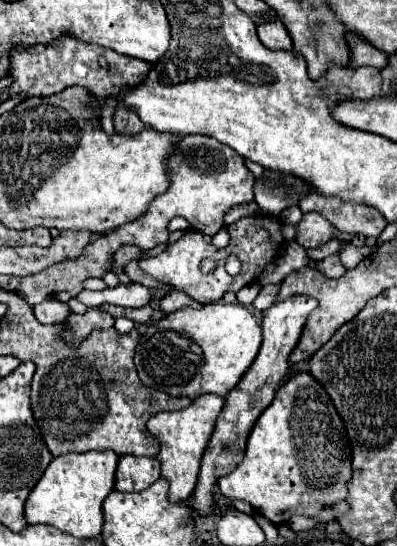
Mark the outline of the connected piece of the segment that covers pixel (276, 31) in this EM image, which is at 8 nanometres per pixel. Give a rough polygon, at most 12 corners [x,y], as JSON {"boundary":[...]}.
{"boundary":[[282,21],[262,23],[258,39],[270,49],[292,51]]}

